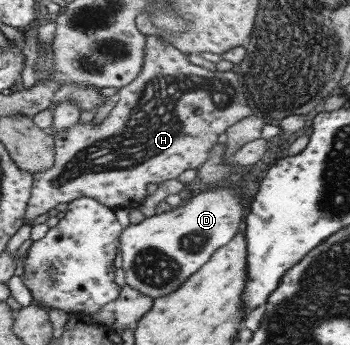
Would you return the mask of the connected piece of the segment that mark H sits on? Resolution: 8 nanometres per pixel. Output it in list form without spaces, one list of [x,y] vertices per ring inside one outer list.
[[[147,35],[142,66],[137,77],[119,89],[115,106],[97,125],[79,124],[50,134],[54,138],[54,164],[45,172],[32,175],[30,201],[26,205],[25,223],[47,213],[56,205],[75,201],[79,197],[95,199],[99,205],[115,209],[131,209],[143,203],[148,193],[145,186],[177,178],[183,171],[195,170],[207,161],[211,145],[236,121],[254,113],[246,99],[243,78],[234,69],[218,72],[191,64],[185,53],[169,42]]]

